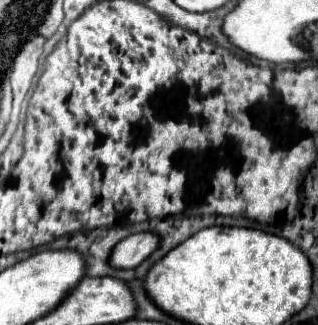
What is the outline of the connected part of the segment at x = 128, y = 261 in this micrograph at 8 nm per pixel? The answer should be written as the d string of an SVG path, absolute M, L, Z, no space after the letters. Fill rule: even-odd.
M137 233L129 235L113 249L113 257L109 257L109 265L115 269L133 269L143 259L147 259L159 247L159 237L153 233Z

